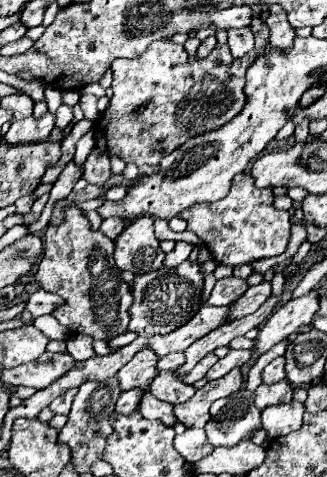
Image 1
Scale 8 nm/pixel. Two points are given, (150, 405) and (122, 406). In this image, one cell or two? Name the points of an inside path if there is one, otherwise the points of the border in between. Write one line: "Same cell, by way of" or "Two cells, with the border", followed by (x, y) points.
Two cells, with the border (137, 411), (142, 394), (144, 394), (146, 390)

